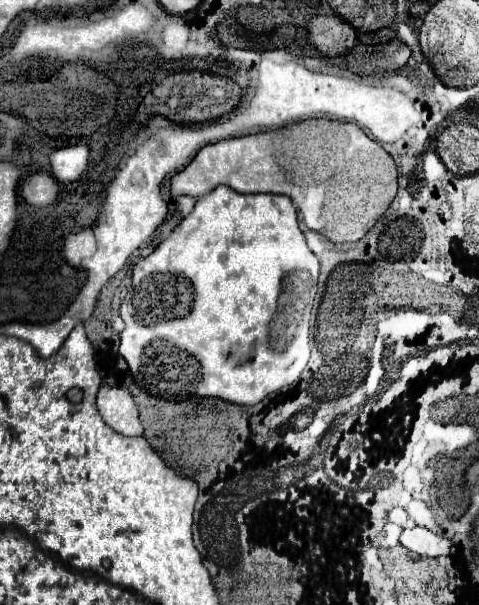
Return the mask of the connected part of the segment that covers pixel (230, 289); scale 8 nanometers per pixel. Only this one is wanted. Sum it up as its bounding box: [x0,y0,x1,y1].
[120,185,320,405]

